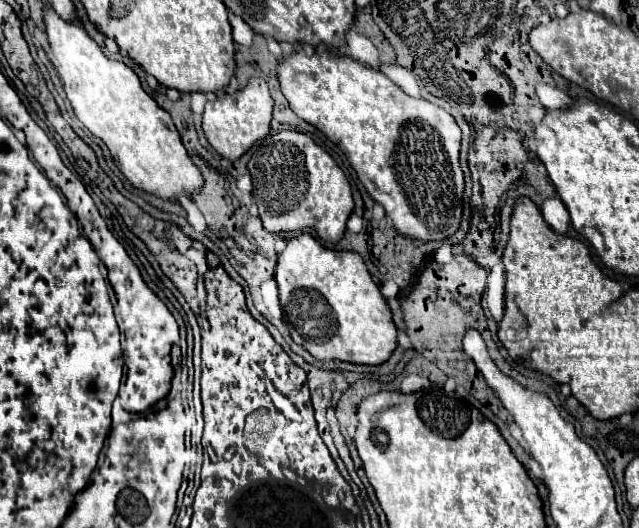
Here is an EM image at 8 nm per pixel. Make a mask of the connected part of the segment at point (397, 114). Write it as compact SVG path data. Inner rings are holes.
M298 49L278 65L278 81L292 111L344 151L368 195L386 209L386 217L400 235L440 241L460 229L462 133L448 111L406 95L384 73L348 55L322 53L314 59Z

